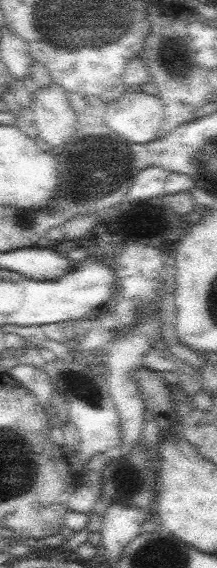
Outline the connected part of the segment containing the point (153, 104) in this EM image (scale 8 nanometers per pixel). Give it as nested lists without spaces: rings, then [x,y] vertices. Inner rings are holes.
[[[121,92],[115,100],[109,100],[105,124],[117,137],[135,144],[147,144],[157,138],[164,121],[164,104],[159,95]]]

